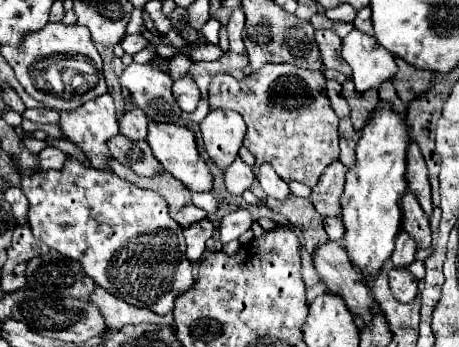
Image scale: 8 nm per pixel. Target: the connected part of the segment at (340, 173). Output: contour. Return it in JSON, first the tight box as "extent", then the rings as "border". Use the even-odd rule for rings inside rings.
{"extent":[311,162,347,216],"border":[[[333,162],[321,174],[321,180],[317,182],[317,186],[311,192],[313,206],[315,206],[315,210],[319,214],[323,214],[323,216],[337,216],[341,212],[339,198],[343,194],[345,172],[347,172],[347,168],[341,162]]]}

